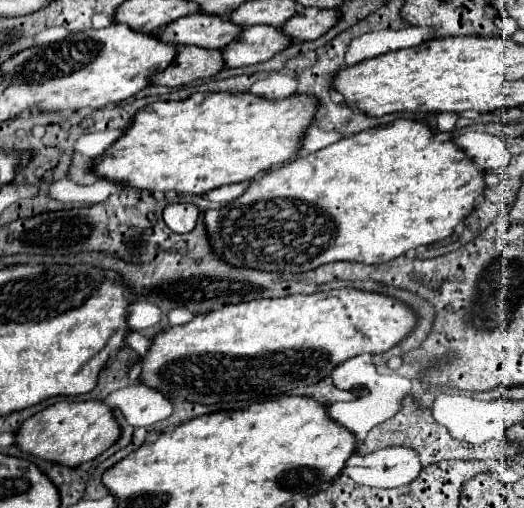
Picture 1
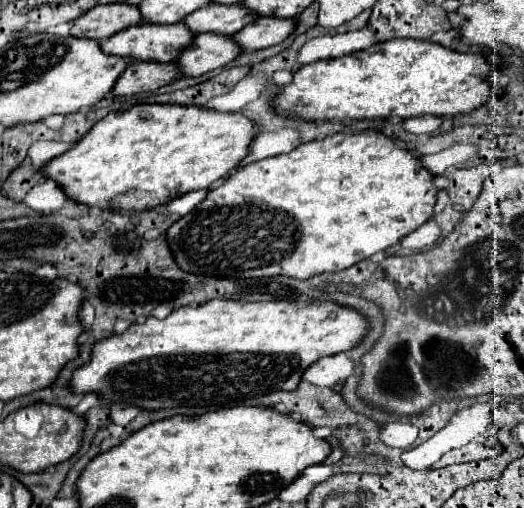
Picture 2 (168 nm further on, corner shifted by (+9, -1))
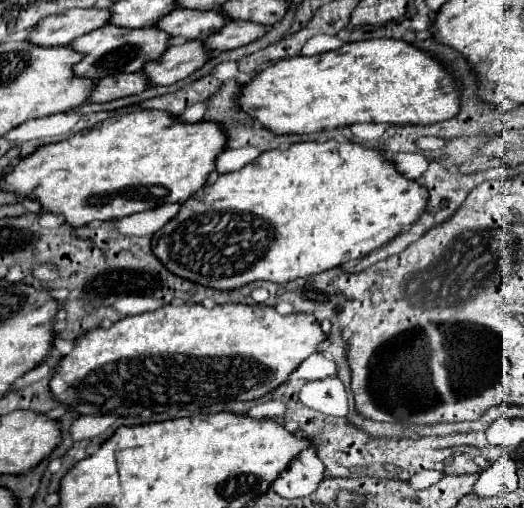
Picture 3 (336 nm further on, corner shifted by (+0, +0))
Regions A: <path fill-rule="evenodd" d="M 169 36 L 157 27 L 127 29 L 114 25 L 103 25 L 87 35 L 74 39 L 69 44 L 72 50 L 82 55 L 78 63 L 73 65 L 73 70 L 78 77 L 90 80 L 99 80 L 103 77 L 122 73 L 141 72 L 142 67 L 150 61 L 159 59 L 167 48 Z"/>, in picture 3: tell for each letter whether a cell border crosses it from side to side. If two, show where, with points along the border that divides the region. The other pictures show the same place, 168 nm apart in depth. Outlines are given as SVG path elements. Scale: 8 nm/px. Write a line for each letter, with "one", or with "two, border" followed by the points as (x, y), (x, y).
A: one

